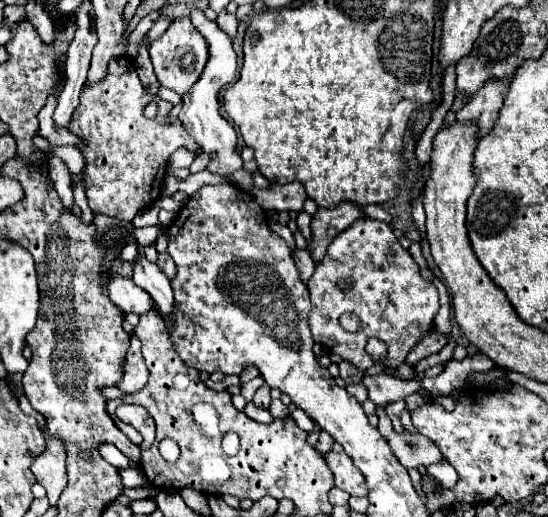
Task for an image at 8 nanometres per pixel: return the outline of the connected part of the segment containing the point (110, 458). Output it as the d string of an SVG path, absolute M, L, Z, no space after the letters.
M110 442L98 444L98 452L100 452L100 456L102 456L106 462L110 462L112 466L116 466L118 470L124 470L124 468L130 468L130 466L132 466L130 460L128 460L114 444L110 444Z

